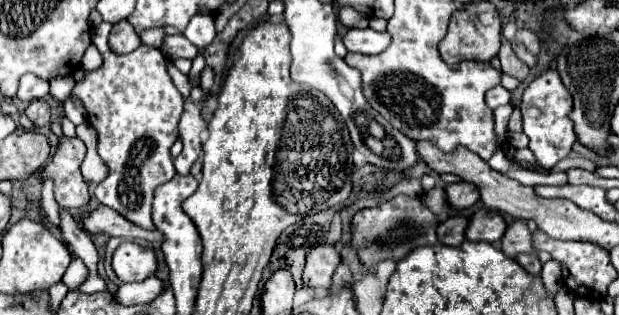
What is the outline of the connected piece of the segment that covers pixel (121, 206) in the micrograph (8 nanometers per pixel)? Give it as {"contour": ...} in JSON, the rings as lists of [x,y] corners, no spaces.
{"contour":[[[100,23],[92,31],[92,45],[98,47],[104,63],[94,71],[86,71],[84,79],[78,81],[72,91],[72,95],[84,103],[88,123],[98,131],[96,149],[108,167],[108,175],[96,185],[94,197],[136,227],[154,231],[152,197],[158,185],[176,175],[170,147],[178,137],[184,97],[174,87],[164,65],[166,57],[160,49],[142,45],[128,55],[114,55],[108,49],[108,31],[108,23]]]}

